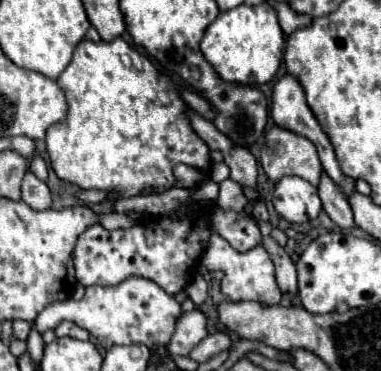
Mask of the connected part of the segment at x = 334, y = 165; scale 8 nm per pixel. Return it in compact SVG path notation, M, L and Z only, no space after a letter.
M284 75L284 77L276 83L274 93L272 93L272 119L274 119L274 123L276 123L280 129L294 131L294 133L298 133L298 135L302 135L302 137L306 137L306 139L310 139L310 141L316 145L318 155L320 155L320 161L324 163L324 171L344 189L346 195L348 195L348 191L354 189L354 181L342 175L340 165L338 165L336 155L334 155L334 147L332 147L332 143L330 143L328 135L322 131L320 123L316 121L314 113L310 111L310 107L308 107L308 103L306 103L306 97L304 97L304 89L300 87L300 81L298 81L296 77Z

